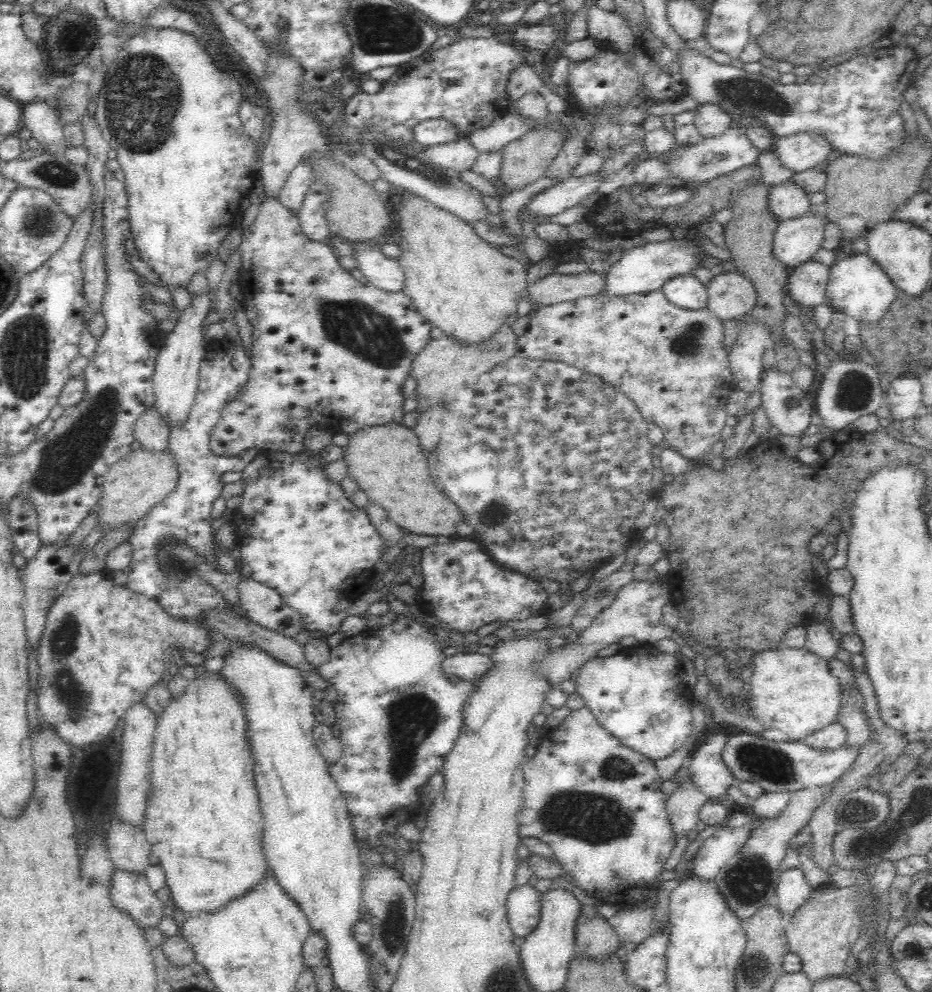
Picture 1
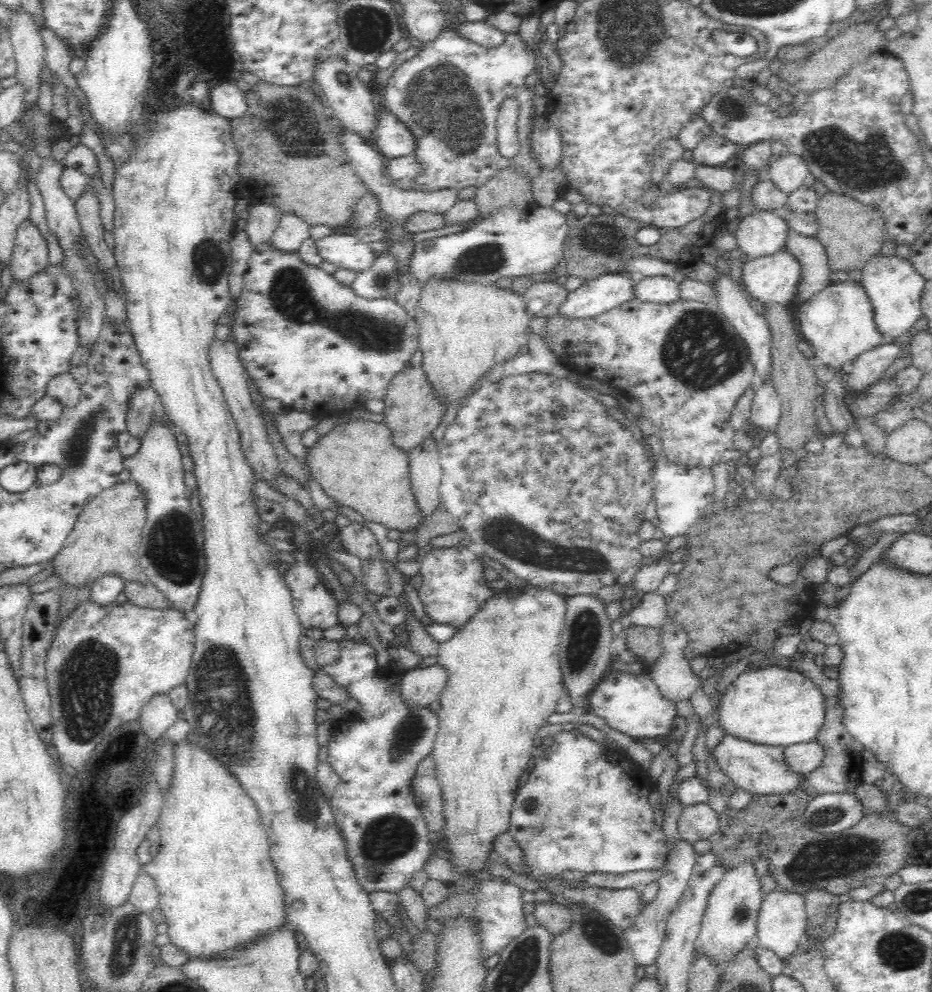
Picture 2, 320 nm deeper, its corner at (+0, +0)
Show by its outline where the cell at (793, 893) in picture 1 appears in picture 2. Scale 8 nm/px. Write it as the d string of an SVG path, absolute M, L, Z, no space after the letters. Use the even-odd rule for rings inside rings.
M774 889L764 896L757 919L757 937L761 948L772 950L781 958L789 958L807 933L808 917L805 896L788 889Z

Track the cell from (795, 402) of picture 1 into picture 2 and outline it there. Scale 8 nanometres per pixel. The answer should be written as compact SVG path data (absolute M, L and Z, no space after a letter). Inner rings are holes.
M722 273L722 276L716 280L716 284L712 284L712 288L716 291L716 302L720 305L722 314L735 328L736 334L744 341L749 361L755 370L753 374L755 380L758 383L771 382L771 332L767 322L762 315L756 313L754 307L747 300L741 283L730 278L730 275Z

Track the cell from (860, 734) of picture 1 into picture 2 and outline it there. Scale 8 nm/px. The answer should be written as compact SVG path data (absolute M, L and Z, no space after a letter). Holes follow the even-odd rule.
M838 698L826 700L826 716L824 725L818 734L818 741L824 744L824 758L822 762L806 775L806 782L800 790L816 796L824 793L854 793L856 787L861 783L862 776L862 751L865 749L862 742L852 737L844 725L846 707Z

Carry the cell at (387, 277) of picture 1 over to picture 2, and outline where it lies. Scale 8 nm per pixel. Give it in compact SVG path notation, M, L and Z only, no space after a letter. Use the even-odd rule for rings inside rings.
M334 233L322 240L317 239L316 244L322 260L332 263L337 269L348 268L364 272L376 264L377 254L369 243L361 242L356 233Z

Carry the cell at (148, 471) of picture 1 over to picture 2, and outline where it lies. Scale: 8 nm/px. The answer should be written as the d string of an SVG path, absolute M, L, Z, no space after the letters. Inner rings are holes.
M130 479L114 484L112 488L100 492L93 500L88 501L64 546L54 556L54 573L60 573L63 584L80 588L84 584L92 585L100 575L118 573L126 582L136 581L142 585L150 585L138 560L142 530L147 522L148 500L141 485Z

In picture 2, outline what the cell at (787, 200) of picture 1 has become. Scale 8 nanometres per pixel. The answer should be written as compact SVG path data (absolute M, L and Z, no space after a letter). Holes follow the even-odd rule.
M756 209L733 227L738 249L750 259L782 250L789 238L788 221L777 209Z

